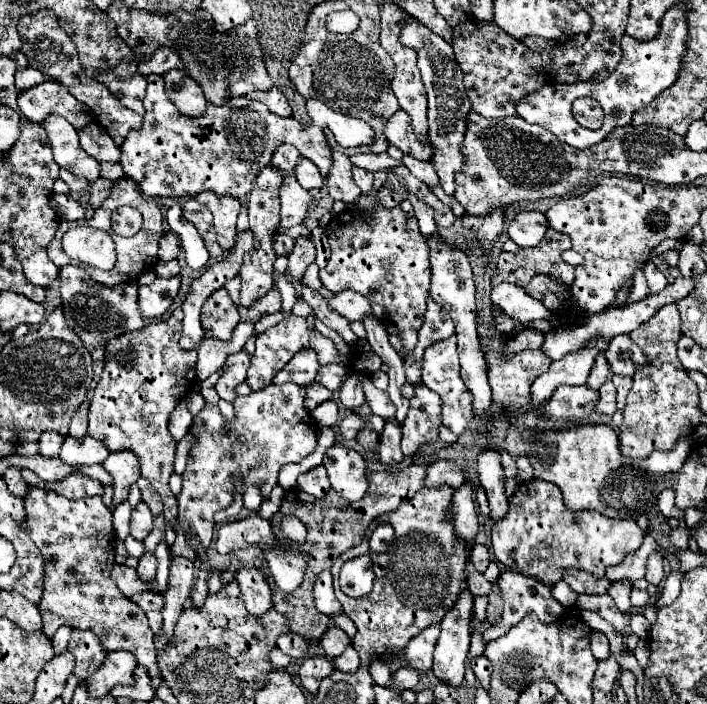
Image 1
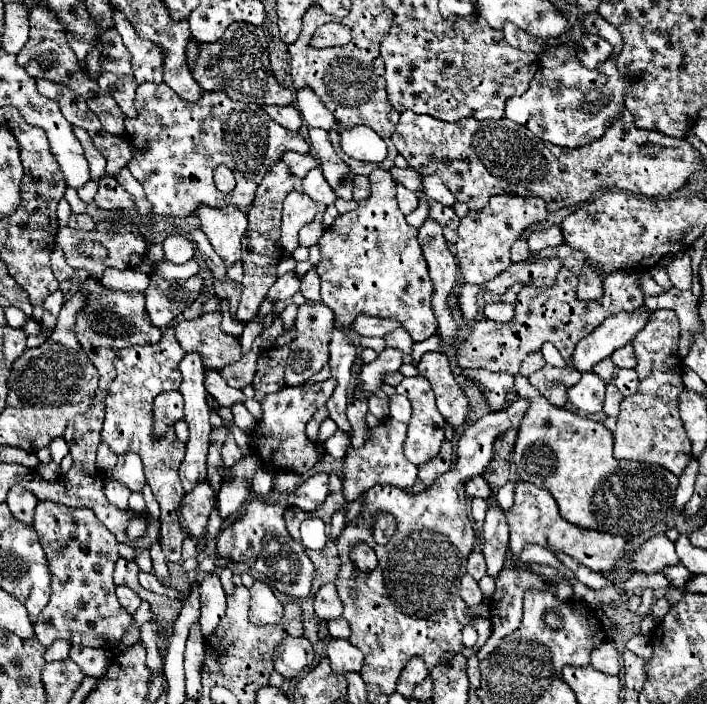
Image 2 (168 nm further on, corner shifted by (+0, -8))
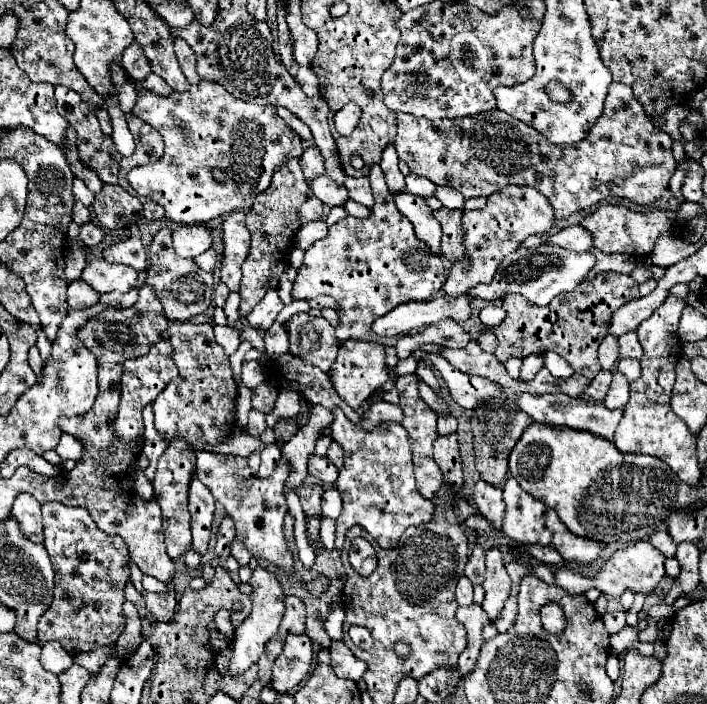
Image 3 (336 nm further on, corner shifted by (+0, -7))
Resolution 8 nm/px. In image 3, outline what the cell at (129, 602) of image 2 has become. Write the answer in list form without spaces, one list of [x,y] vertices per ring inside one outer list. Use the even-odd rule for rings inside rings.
[[[129,600],[123,604],[123,614],[127,618],[127,626],[125,626],[123,634],[119,636],[119,640],[115,642],[115,656],[121,660],[127,658],[131,652],[135,652],[139,648],[139,644],[143,642],[141,618],[137,614],[137,608]]]

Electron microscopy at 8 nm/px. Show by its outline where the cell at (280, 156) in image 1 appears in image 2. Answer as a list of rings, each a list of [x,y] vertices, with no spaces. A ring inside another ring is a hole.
[[[287,151],[281,161],[285,165],[289,165],[291,173],[299,179],[303,179],[313,167],[317,167],[317,161],[311,157],[311,155],[303,155],[303,153],[295,153],[295,151]]]

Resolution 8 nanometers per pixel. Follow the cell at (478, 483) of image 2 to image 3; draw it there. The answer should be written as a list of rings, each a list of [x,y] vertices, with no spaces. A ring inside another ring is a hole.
[[[479,480],[473,488],[473,502],[477,504],[477,510],[487,522],[501,530],[503,528],[503,514],[505,514],[505,502],[501,498],[501,488],[491,486],[483,480]]]

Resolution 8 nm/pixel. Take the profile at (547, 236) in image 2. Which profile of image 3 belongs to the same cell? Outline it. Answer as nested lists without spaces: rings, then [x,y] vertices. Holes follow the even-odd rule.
[[[569,226],[547,238],[547,242],[575,252],[587,252],[593,248],[593,236],[583,226]]]

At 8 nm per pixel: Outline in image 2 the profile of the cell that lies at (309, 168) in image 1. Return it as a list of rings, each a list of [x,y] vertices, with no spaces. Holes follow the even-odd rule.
[[[319,167],[311,169],[311,171],[303,177],[301,189],[303,189],[303,193],[307,193],[315,203],[331,205],[331,203],[337,199],[335,193],[331,191],[331,187],[327,185],[327,181],[325,181],[325,177],[323,177],[323,173],[321,173]]]

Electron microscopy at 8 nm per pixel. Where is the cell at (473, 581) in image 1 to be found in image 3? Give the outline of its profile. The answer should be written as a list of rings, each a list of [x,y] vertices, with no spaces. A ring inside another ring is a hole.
[[[461,578],[459,584],[457,584],[457,590],[455,590],[455,598],[459,602],[459,606],[467,606],[473,602],[473,584],[469,578]]]

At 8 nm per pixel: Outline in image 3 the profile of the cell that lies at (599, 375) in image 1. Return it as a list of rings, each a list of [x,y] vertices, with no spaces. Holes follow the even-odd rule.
[[[609,336],[607,340],[601,342],[599,346],[599,360],[601,360],[601,366],[603,368],[615,368],[617,360],[619,360],[619,344],[613,336]]]

